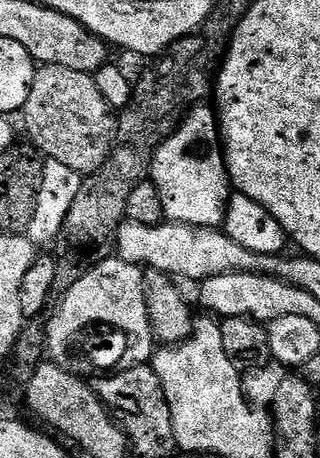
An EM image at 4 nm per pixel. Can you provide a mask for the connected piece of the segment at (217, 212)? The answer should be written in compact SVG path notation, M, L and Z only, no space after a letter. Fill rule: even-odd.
M197 105L152 159L151 182L156 182L160 203L169 220L195 227L219 228L228 212L230 180L224 162L218 119L213 108Z

